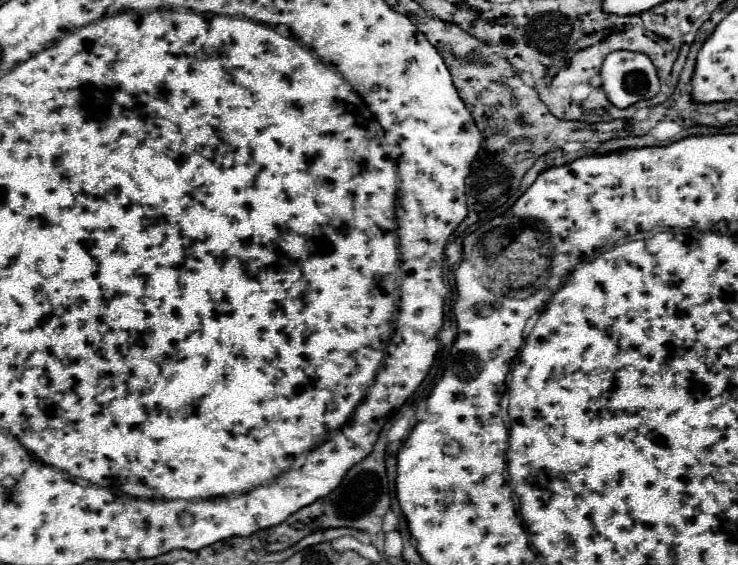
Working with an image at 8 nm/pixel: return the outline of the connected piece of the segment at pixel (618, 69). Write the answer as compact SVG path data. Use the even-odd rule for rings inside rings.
M611 52L601 66L601 80L607 98L617 108L649 100L659 92L657 70L641 52Z

